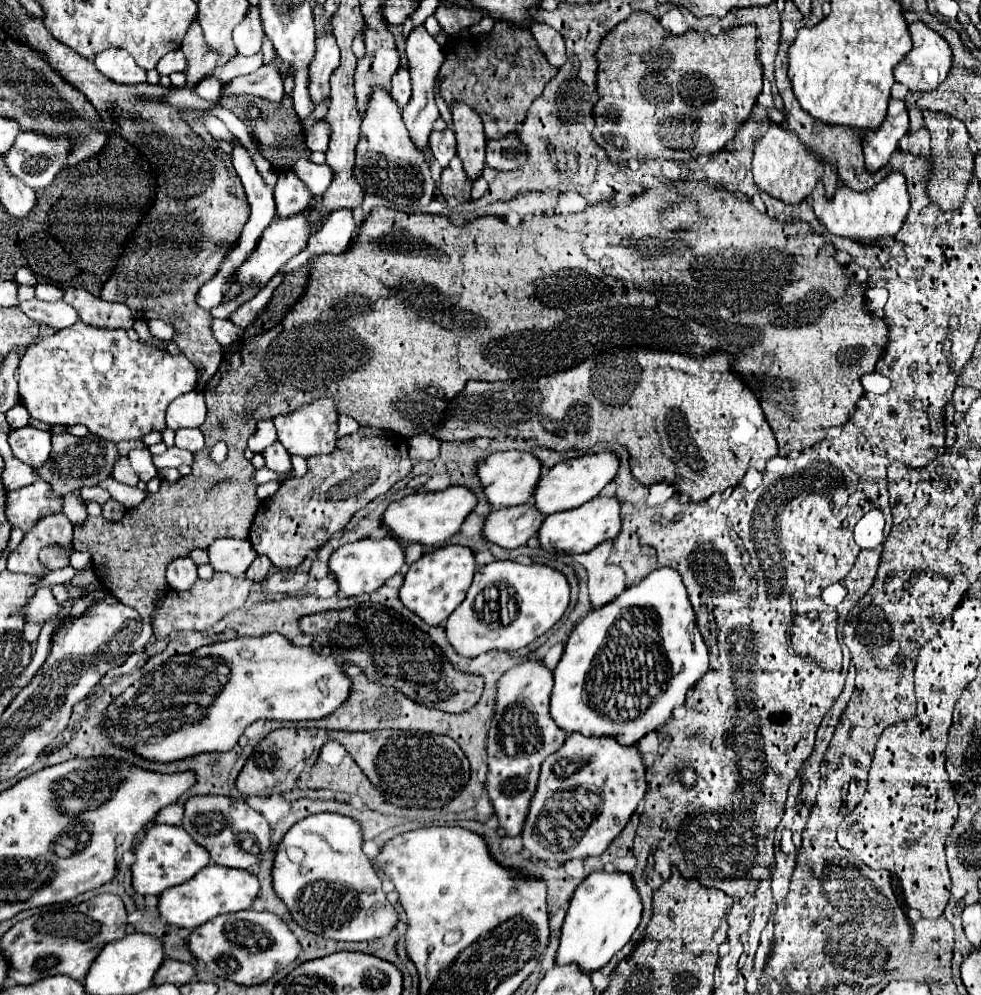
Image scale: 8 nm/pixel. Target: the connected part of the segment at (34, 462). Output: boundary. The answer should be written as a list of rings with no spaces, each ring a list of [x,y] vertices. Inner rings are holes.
[[[31,425],[11,431],[9,433],[9,445],[15,453],[17,459],[23,463],[31,465],[33,469],[41,467],[51,451],[51,433],[49,431],[39,431]]]

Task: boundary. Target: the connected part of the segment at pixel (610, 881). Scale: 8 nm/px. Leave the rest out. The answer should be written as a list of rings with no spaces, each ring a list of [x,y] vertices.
[[[591,873],[579,883],[569,901],[559,935],[559,947],[555,953],[555,965],[575,963],[583,973],[605,967],[611,957],[631,939],[641,921],[641,911],[643,907],[639,893],[627,873]]]

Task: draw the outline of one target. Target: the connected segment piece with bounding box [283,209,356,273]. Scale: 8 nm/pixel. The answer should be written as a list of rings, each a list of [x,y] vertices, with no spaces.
[[[340,209],[331,212],[321,229],[309,237],[305,251],[301,251],[283,267],[285,273],[295,271],[295,267],[307,265],[307,261],[319,253],[343,253],[343,249],[347,249],[347,245],[351,243],[355,226],[352,210]]]

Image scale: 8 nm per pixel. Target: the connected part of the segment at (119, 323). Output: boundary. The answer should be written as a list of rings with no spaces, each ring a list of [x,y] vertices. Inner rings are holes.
[[[67,289],[63,299],[73,305],[79,313],[79,317],[95,327],[103,329],[131,329],[133,327],[133,315],[127,305],[123,303],[109,303],[103,301],[85,289]]]

